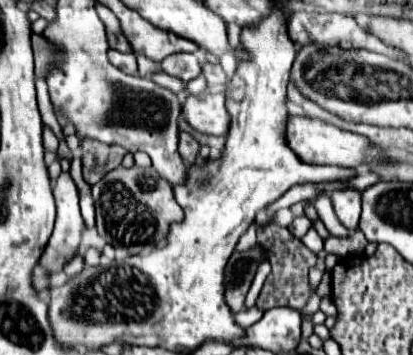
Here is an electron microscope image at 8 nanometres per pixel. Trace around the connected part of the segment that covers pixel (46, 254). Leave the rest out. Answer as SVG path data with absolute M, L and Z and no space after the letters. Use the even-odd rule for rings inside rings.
M60 172L60 176L54 180L54 186L52 186L52 192L54 192L54 200L56 200L56 226L54 226L54 232L38 260L38 264L44 268L46 274L58 274L62 272L64 264L68 260L72 260L74 256L80 254L80 246L82 246L82 232L86 230L86 224L80 216L80 208L78 208L78 188L70 176L70 172Z

